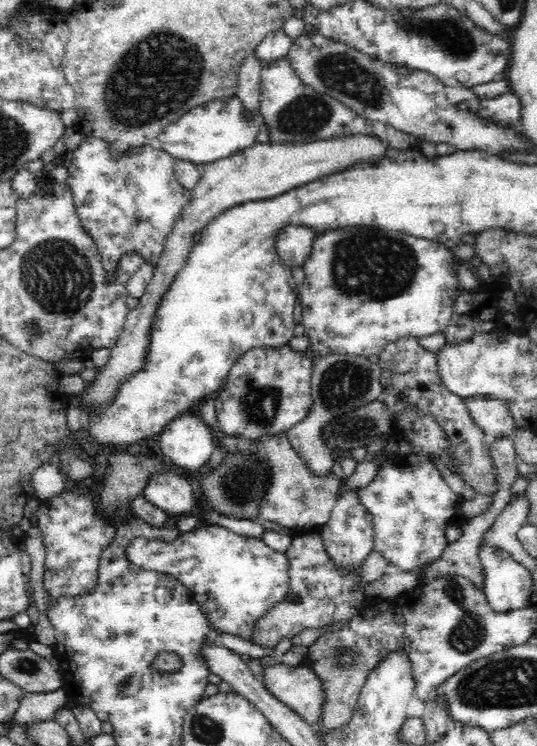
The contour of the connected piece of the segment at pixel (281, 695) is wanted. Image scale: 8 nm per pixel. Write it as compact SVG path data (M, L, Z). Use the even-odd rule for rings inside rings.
M280 663L262 666L264 687L298 713L308 724L315 726L321 720L326 700L326 688L310 665L287 666Z

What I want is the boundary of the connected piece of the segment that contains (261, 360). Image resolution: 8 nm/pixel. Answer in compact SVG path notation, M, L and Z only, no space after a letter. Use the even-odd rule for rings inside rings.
M279 345L276 348L251 348L245 353L242 353L241 357L234 363L234 366L229 370L227 383L222 388L222 392L218 393L215 399L215 413L216 420L218 420L218 427L220 431L230 435L238 436L242 438L248 438L254 440L264 435L279 435L285 434L287 429L292 428L295 424L298 424L301 420L306 418L306 415L310 413L313 408L313 400L310 397L310 380L312 376L312 356L308 356L306 351L292 350L290 346Z

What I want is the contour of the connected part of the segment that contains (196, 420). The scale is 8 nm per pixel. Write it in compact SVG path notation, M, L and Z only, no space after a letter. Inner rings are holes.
M178 416L160 433L160 448L177 467L188 472L208 463L215 449L212 430L202 416Z

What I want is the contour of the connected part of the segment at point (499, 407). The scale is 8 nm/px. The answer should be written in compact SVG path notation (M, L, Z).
M476 395L466 397L464 403L472 420L483 430L488 443L495 438L514 435L517 428L515 420L503 400Z

